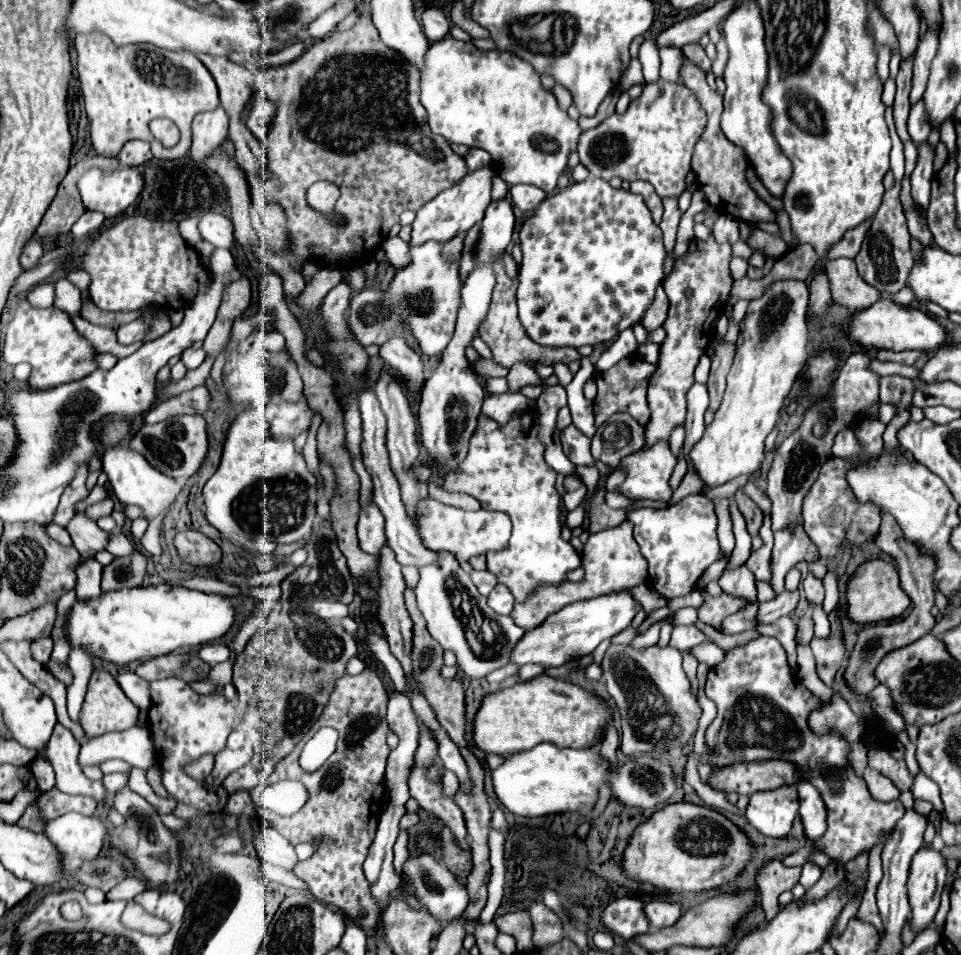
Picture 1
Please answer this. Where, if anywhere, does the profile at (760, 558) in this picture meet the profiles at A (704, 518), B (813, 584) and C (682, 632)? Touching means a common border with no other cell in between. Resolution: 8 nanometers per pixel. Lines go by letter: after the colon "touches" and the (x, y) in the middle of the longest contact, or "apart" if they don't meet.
A: apart
B: apart
C: apart

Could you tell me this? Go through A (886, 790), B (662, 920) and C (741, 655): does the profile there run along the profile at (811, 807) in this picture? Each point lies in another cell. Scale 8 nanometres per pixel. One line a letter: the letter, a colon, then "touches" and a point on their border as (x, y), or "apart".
A: apart
B: apart
C: touches (823, 805)

